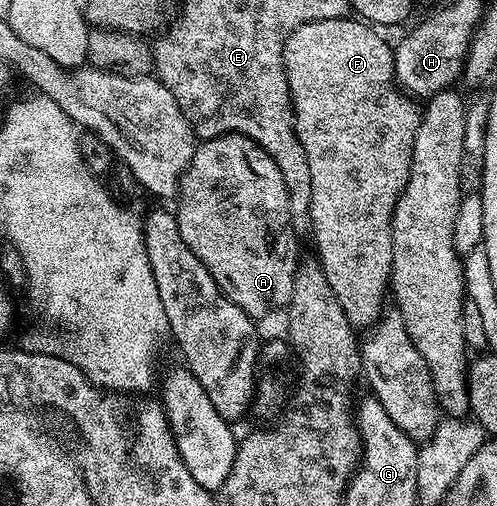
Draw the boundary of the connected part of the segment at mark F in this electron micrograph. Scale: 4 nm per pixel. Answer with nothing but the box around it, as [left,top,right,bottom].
[284,16,422,328]

